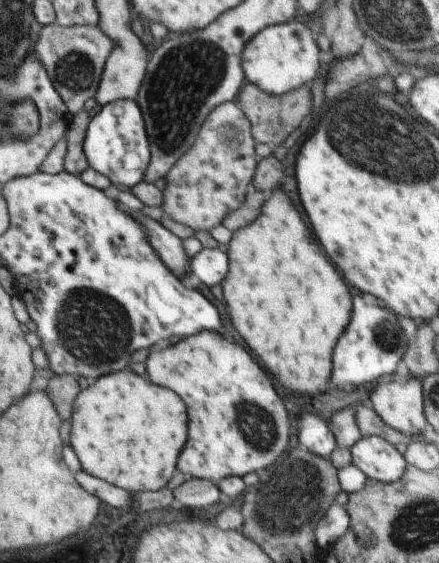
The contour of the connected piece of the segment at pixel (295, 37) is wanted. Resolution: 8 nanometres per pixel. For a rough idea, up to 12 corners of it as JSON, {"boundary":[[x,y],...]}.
{"boundary":[[300,21],[267,26],[241,56],[245,80],[283,95],[323,53]]}

